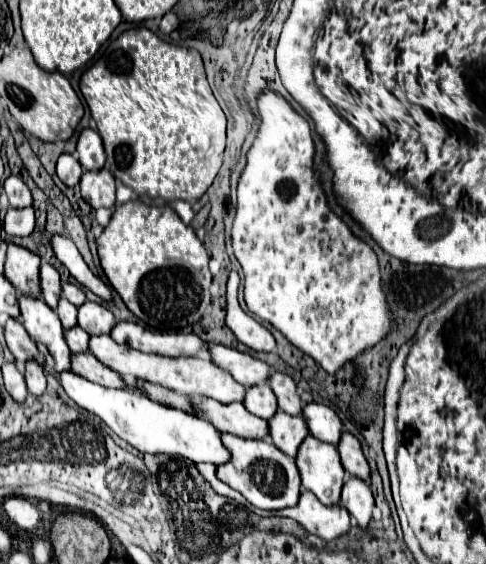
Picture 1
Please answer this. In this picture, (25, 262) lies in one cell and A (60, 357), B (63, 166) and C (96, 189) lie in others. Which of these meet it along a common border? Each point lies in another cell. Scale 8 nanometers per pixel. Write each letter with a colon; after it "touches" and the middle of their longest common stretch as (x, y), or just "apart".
A: touches (29, 296)
B: apart
C: apart

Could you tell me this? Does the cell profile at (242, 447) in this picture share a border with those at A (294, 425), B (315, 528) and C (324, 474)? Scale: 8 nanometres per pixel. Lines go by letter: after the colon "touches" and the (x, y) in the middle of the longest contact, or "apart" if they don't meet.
A: touches (279, 448)
B: touches (267, 510)
C: touches (297, 469)

